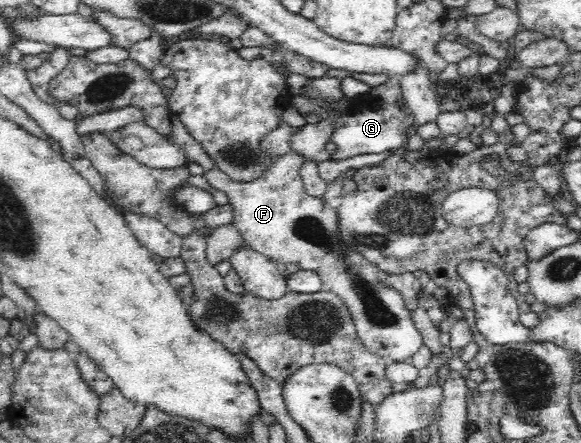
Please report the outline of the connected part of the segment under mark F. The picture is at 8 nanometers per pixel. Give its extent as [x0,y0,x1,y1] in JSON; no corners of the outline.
[203,151,423,361]

